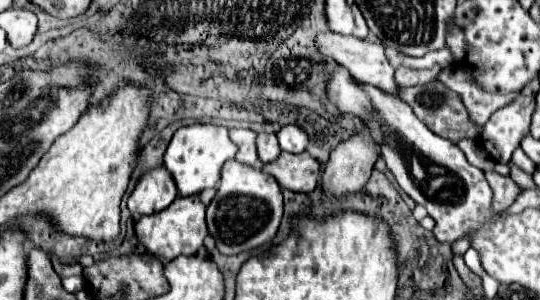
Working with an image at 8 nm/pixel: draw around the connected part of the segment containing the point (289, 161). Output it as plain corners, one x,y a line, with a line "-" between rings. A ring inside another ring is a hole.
280,152
280,156
274,162
262,164
260,170
274,176
282,188
292,192
310,194
320,180
320,164
308,152

